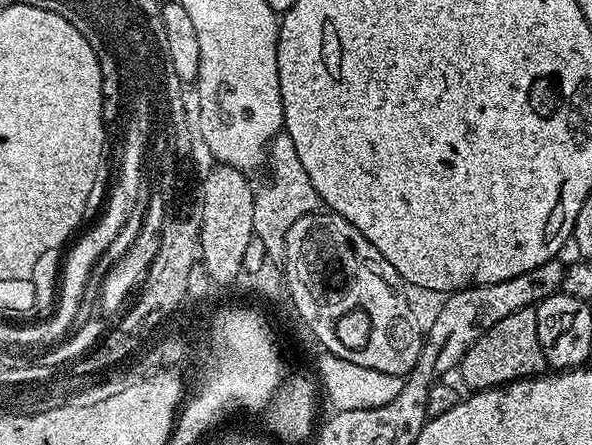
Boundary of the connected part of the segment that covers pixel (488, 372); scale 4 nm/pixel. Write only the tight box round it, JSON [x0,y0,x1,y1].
[459,307,548,390]

